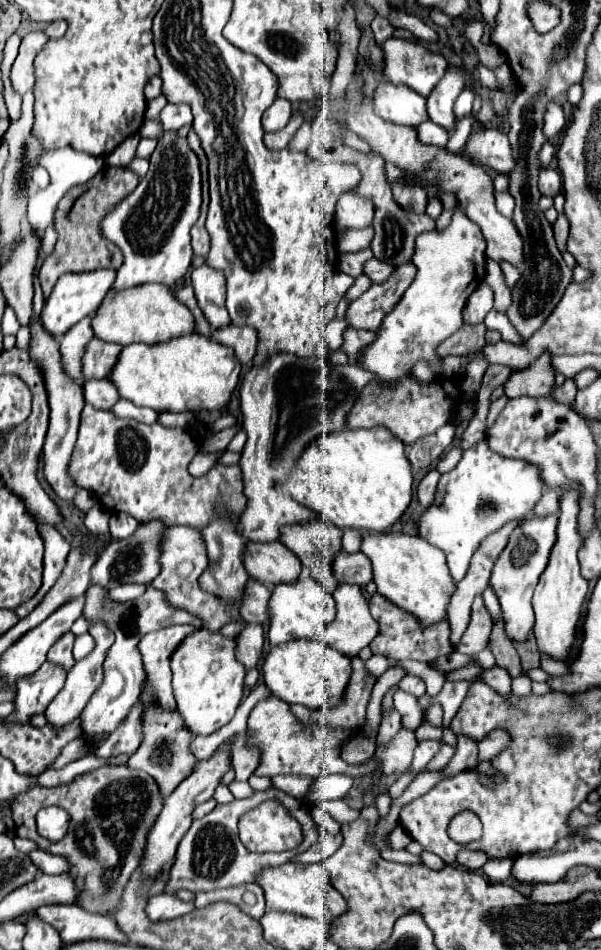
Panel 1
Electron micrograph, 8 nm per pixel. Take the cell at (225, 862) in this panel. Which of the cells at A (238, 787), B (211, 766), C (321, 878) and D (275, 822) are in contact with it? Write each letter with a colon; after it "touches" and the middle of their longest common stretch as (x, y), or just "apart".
A: touches (244, 797)
B: touches (179, 843)
C: touches (270, 865)
D: touches (289, 812)

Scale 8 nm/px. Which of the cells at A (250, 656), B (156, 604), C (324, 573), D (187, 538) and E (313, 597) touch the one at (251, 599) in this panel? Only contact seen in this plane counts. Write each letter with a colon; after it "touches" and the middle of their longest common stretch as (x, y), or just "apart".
A: touches (254, 623)
B: apart
C: apart
D: touches (238, 607)
E: touches (267, 603)

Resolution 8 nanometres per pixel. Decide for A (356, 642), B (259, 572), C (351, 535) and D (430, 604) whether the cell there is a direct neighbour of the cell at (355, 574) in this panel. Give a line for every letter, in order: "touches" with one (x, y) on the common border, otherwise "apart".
A: touches (352, 583)
B: apart
C: touches (350, 552)
D: touches (370, 563)

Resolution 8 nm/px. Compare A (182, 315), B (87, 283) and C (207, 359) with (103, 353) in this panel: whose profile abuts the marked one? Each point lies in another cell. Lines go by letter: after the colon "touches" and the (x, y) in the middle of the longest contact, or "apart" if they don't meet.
A: touches (108, 341)
B: apart
C: touches (114, 362)

